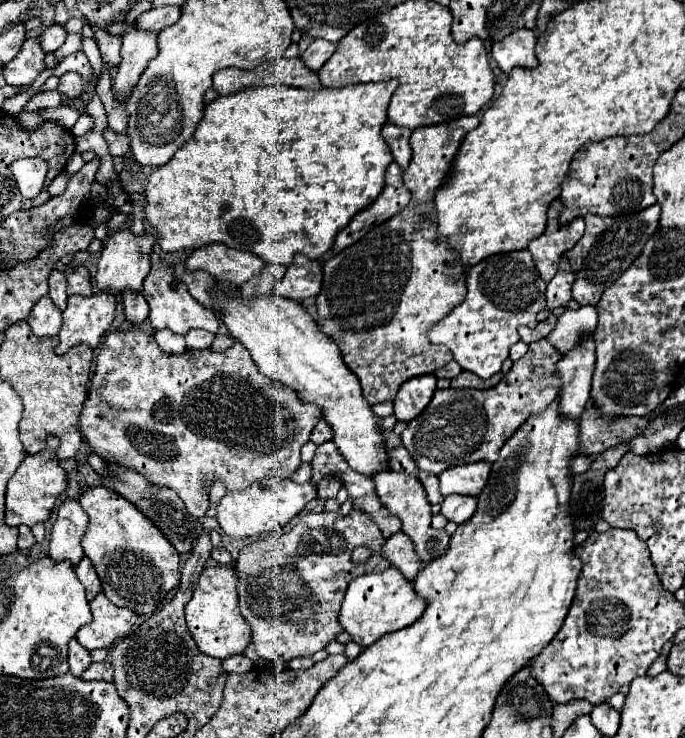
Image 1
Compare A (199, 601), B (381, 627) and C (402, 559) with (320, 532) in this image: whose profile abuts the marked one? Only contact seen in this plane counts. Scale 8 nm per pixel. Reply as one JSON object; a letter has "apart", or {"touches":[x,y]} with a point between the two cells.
{"A":{"touches":[238,604]},"B":{"touches":[346,590]},"C":{"touches":[382,553]}}

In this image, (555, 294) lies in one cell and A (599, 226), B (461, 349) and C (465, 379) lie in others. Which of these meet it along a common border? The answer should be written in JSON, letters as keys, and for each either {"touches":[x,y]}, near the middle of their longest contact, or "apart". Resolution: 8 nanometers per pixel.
{"A":{"touches":[573,274]},"B":{"touches":[545,297]},"C":"apart"}

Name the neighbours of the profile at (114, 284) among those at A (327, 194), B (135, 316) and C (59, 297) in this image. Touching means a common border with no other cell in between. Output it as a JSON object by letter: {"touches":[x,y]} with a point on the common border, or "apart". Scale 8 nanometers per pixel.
{"A":{"touches":[153,234]},"B":{"touches":[130,291]},"C":"apart"}

